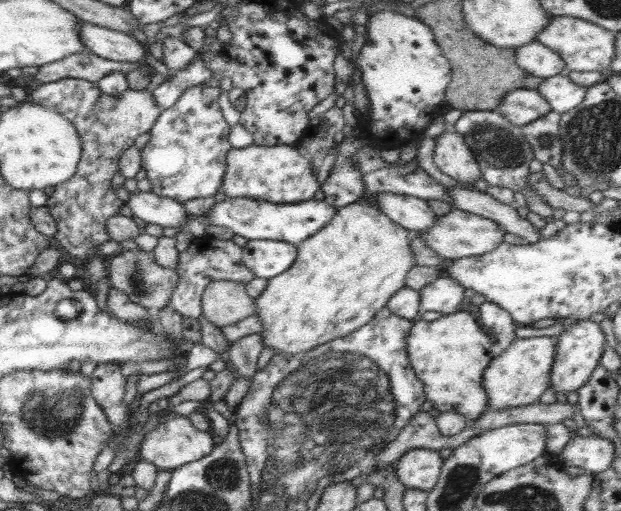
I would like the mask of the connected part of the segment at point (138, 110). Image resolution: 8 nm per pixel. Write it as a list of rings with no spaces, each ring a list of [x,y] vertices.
[[[81,78],[44,83],[30,90],[27,101],[68,118],[79,133],[83,150],[74,175],[63,184],[54,186],[46,206],[56,221],[57,233],[53,239],[64,253],[85,262],[93,247],[110,240],[105,223],[123,205],[111,186],[112,177],[119,170],[122,152],[134,146],[139,135],[152,129],[163,108],[147,90],[128,89],[118,95],[108,95],[100,90],[96,82]]]

